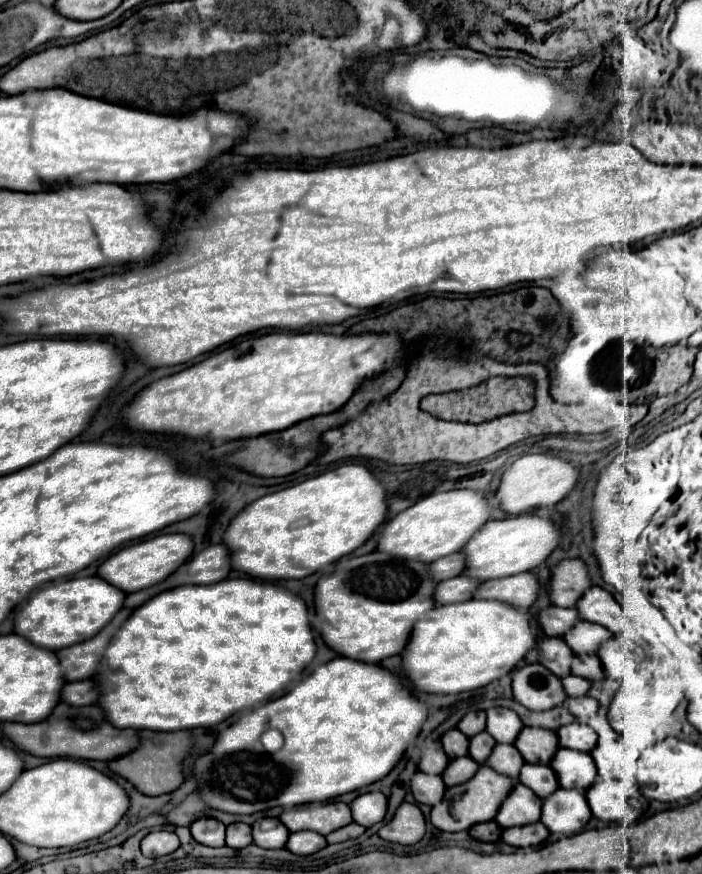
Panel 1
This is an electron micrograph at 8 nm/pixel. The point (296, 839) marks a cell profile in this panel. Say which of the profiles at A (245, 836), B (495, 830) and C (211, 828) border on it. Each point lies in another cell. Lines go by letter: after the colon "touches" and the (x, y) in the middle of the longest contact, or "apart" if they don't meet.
A: apart
B: apart
C: apart

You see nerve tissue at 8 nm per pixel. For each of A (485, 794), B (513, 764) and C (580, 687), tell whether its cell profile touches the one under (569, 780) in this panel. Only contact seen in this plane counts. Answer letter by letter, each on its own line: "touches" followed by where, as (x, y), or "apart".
A: apart
B: apart
C: apart

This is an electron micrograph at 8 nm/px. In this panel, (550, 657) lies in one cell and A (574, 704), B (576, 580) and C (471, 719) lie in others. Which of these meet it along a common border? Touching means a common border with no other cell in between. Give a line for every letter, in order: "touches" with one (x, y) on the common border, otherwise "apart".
A: apart
B: apart
C: apart

